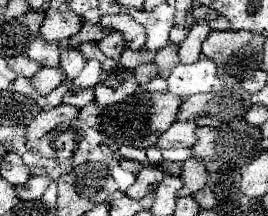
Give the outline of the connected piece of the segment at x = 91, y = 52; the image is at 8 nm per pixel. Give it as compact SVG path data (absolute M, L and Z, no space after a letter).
M86 42L86 44L80 44L80 52L86 56L86 58L98 58L100 62L106 60L106 56L102 54L102 50L98 48L98 44L92 44L92 42Z

